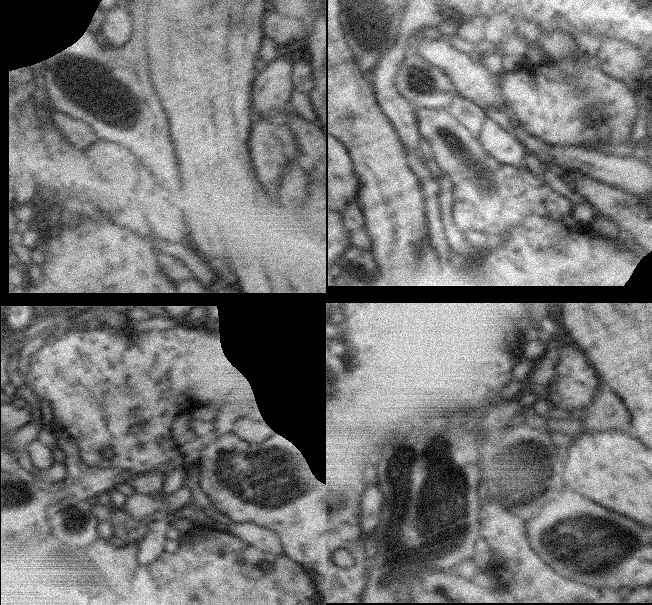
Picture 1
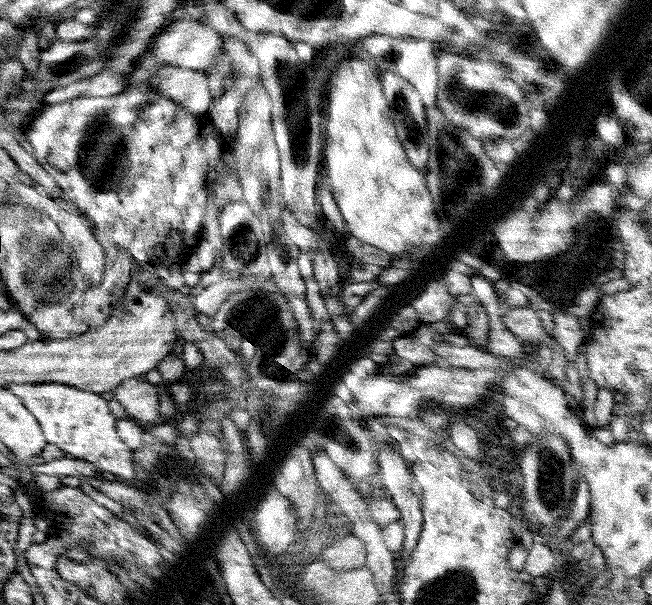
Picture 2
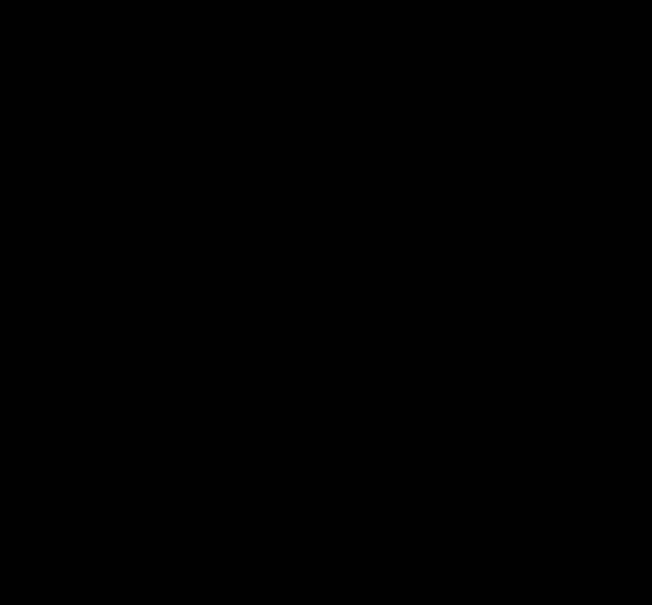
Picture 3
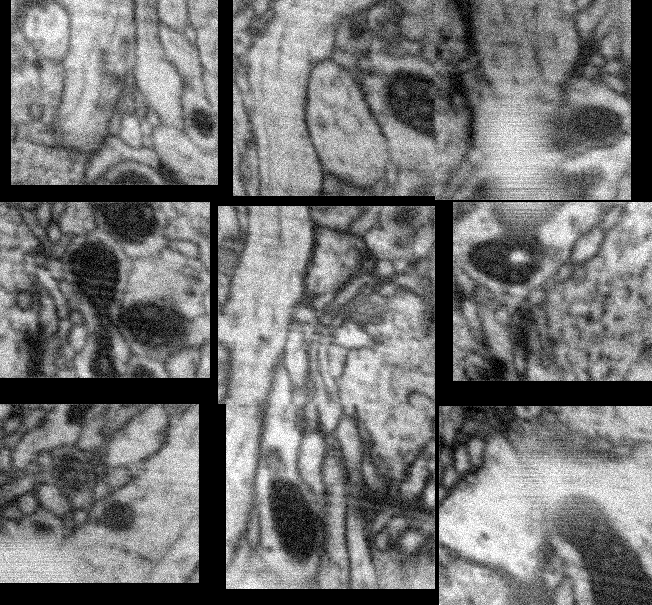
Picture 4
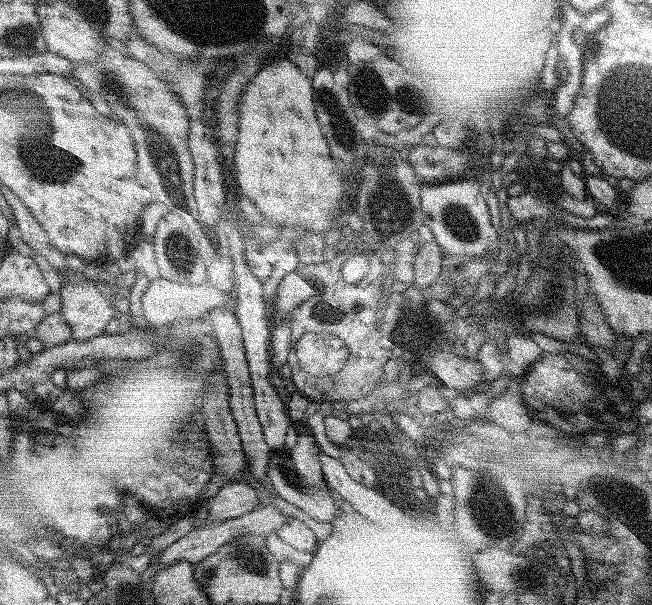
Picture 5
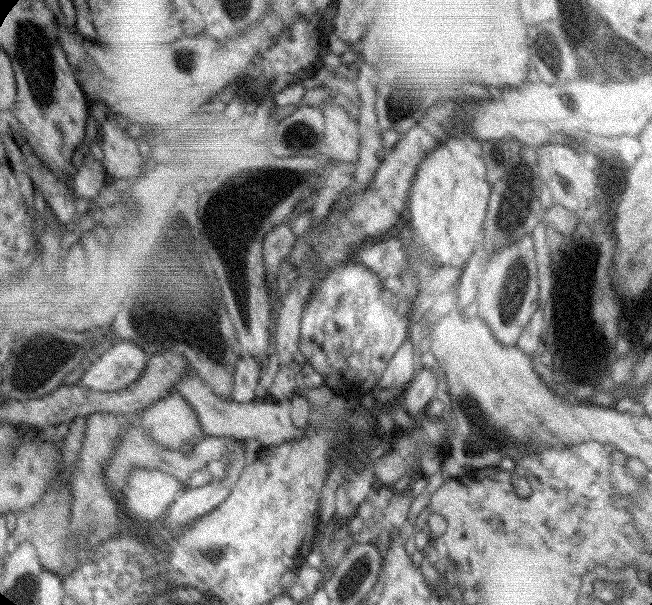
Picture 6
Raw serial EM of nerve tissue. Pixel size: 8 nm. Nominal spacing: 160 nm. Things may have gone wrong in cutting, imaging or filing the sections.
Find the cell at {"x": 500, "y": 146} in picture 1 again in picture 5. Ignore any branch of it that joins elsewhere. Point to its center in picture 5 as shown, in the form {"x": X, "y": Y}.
{"x": 67, "y": 35}

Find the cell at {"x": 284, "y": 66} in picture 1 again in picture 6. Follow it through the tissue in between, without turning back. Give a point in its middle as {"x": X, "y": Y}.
{"x": 119, "y": 368}

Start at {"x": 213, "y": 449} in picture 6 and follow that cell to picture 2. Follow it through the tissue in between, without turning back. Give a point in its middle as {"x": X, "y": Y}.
{"x": 347, "y": 554}

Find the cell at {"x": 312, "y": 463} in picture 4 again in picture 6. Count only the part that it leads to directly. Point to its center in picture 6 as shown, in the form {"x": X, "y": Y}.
{"x": 149, "y": 494}

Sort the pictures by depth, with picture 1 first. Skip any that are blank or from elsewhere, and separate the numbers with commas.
1, 4, 6, 2, 5

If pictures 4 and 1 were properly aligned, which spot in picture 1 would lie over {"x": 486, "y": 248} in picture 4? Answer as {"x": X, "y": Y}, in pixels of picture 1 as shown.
{"x": 444, "y": 443}

